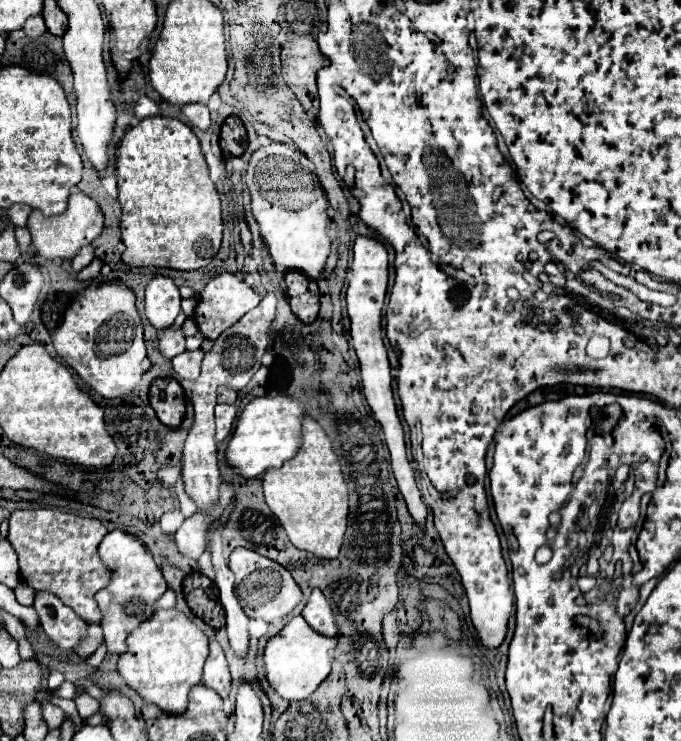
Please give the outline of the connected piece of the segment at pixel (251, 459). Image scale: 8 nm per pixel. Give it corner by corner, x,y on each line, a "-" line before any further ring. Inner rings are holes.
284,394
274,398
262,396
254,398
238,416
236,428
226,448
226,466
234,476
242,480
256,478
264,474
268,468
280,468
286,460
294,458
300,446
300,422
304,418
304,410
296,400
290,400

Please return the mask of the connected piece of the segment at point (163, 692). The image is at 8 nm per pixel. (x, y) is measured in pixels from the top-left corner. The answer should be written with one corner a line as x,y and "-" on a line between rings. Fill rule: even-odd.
156,610
150,620
144,620
130,636
128,650
118,658
118,674
126,680
130,688
134,688
140,698
148,704
156,704
166,714
182,714
188,704
190,688
202,680
202,666
208,656
208,636
180,610

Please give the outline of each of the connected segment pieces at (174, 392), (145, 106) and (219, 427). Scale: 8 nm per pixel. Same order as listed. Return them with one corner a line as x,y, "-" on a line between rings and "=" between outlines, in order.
158,378
150,386
150,406
168,428
178,428
186,414
184,390
174,378
=
142,96
138,102
136,102
136,108
134,108
134,114
136,118
150,118
150,116
156,116
158,114
158,104
154,100
150,100
148,96
=
218,404
216,406
216,440
224,440
230,430
232,424
236,420
236,406
234,404

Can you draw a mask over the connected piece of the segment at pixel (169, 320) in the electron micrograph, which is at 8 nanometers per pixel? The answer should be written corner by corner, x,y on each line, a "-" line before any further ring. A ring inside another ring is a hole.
156,276
146,286
146,318
156,328
170,328
181,311
179,288
166,276

